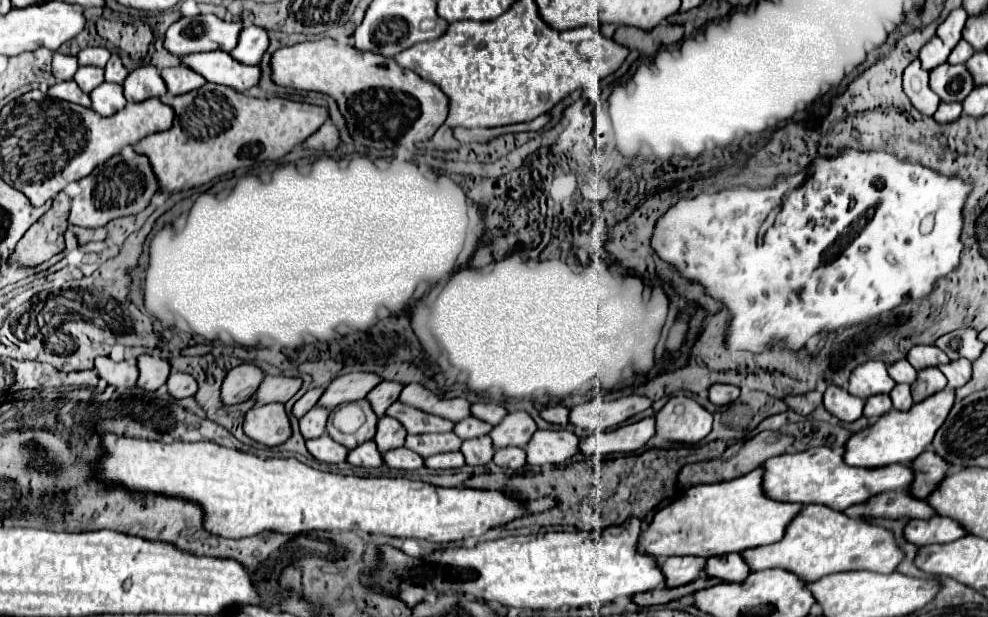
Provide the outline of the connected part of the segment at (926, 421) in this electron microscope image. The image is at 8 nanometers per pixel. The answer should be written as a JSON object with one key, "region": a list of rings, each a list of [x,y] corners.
{"region":[[[944,388],[942,392],[932,394],[924,402],[914,404],[908,412],[890,410],[870,428],[854,434],[846,442],[844,458],[848,458],[848,462],[852,462],[852,466],[868,466],[868,468],[890,466],[890,464],[900,464],[900,462],[912,464],[912,460],[916,460],[926,448],[932,446],[934,434],[948,418],[952,406],[954,406],[954,392],[950,388]]]}

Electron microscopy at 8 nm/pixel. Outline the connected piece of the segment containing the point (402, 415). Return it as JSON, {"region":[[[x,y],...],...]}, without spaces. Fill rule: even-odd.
{"region":[[[394,402],[388,410],[386,416],[392,416],[400,420],[406,428],[408,434],[426,434],[426,432],[452,432],[454,424],[450,420],[444,420],[440,416],[426,414],[418,408],[406,406],[402,402]]]}

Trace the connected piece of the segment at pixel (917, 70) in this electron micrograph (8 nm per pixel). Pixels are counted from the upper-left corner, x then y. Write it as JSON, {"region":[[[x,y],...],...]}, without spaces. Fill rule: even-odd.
{"region":[[[914,60],[904,70],[904,92],[914,108],[926,116],[932,116],[940,106],[940,98],[938,94],[932,94],[932,88],[928,84],[928,72],[920,66],[920,60]]]}

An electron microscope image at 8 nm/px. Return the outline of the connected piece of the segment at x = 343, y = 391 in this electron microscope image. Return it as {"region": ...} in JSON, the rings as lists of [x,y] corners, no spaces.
{"region":[[[352,372],[352,374],[344,374],[338,376],[330,382],[330,386],[326,388],[324,396],[320,398],[318,406],[324,406],[328,410],[334,410],[340,404],[348,404],[348,402],[358,402],[362,398],[366,398],[366,394],[378,386],[382,378],[378,374],[368,374],[368,372]]]}

